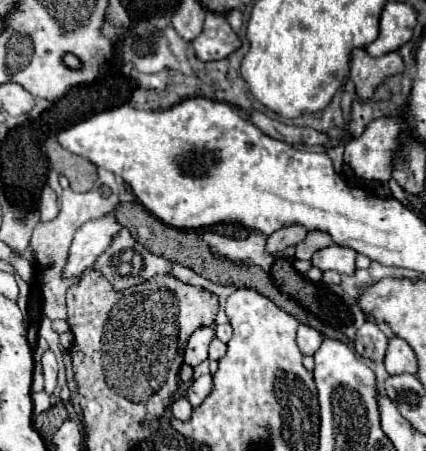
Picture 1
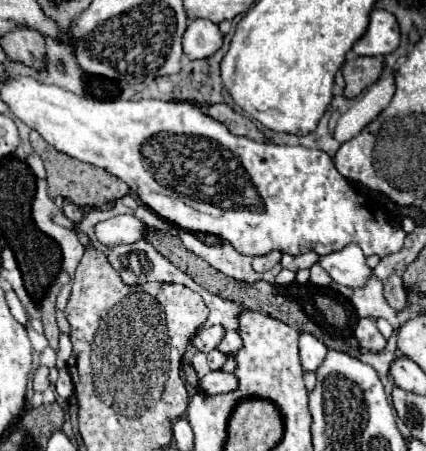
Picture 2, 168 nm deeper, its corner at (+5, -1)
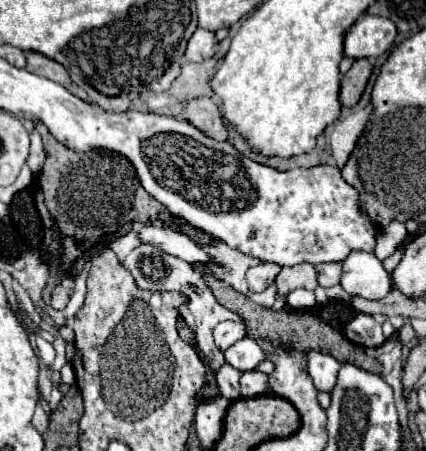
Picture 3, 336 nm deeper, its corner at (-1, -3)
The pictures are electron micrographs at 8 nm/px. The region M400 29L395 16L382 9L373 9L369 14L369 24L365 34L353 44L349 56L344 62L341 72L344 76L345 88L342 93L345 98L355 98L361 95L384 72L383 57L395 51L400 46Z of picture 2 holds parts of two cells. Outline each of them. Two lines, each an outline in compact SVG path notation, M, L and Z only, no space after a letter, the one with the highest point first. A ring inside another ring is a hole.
M373 9L365 34L353 44L351 56L384 57L400 46L400 29L395 16L382 9Z
M347 56L341 69L345 79L342 91L345 98L355 98L373 84L384 72L383 61L382 57Z

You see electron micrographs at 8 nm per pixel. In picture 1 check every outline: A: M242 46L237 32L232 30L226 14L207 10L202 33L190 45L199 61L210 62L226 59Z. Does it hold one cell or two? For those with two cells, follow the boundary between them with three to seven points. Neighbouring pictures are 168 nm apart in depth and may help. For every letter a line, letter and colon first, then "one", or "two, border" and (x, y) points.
A: one

